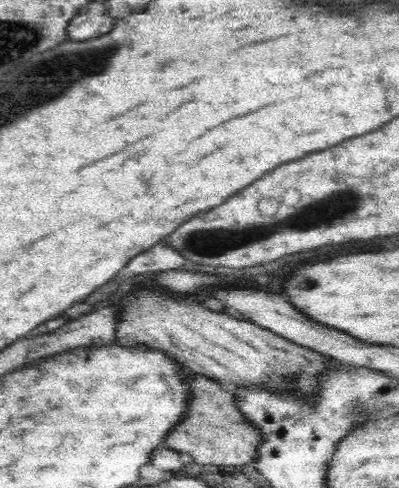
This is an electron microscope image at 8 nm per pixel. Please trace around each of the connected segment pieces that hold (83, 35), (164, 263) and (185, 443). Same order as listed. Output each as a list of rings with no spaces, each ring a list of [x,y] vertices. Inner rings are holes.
[[[82,14],[74,17],[68,25],[67,38],[70,41],[86,41],[111,32],[116,20],[108,14]]]
[[[158,244],[158,248],[150,248],[150,252],[142,252],[142,256],[134,260],[134,264],[128,264],[128,270],[132,270],[131,274],[137,275],[145,272],[179,269],[185,265],[187,265],[186,258],[180,256],[174,248]]]
[[[202,376],[202,394],[198,396],[198,404],[190,402],[185,420],[166,436],[162,448],[186,452],[192,455],[193,462],[198,464],[216,464],[216,466],[251,466],[258,458],[258,444],[264,435],[258,427],[254,427],[236,407],[232,392],[220,388],[218,382],[206,380]]]

